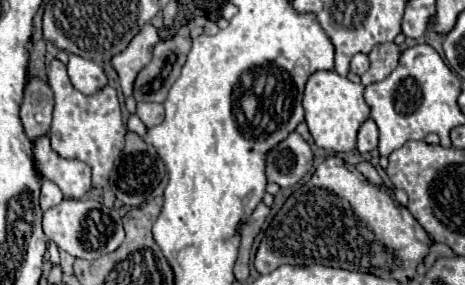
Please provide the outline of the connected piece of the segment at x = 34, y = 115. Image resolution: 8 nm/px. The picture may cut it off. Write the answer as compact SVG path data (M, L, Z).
M30 80L24 90L24 102L20 108L20 118L26 136L34 142L40 136L50 134L50 120L52 120L52 90L46 82Z

